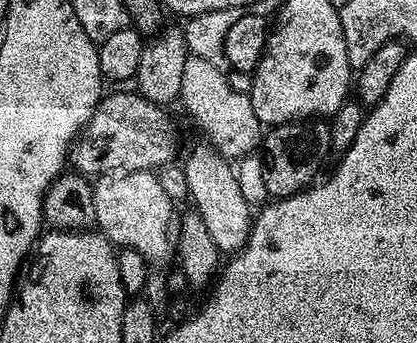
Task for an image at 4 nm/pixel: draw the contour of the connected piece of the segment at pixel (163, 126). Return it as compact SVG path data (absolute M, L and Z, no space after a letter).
M136 91L113 92L102 95L97 103L95 114L81 130L80 136L69 149L68 163L72 171L83 176L96 178L102 172L153 172L170 167L177 156L177 128L165 117L166 109L151 103Z

